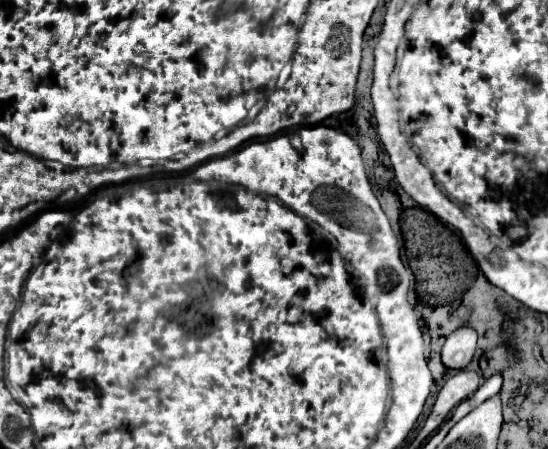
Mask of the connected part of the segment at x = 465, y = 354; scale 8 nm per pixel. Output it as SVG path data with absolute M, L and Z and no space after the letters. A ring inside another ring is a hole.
M460 327L446 339L442 347L442 363L446 365L446 369L460 371L472 361L474 349L476 349L476 331L470 327Z

